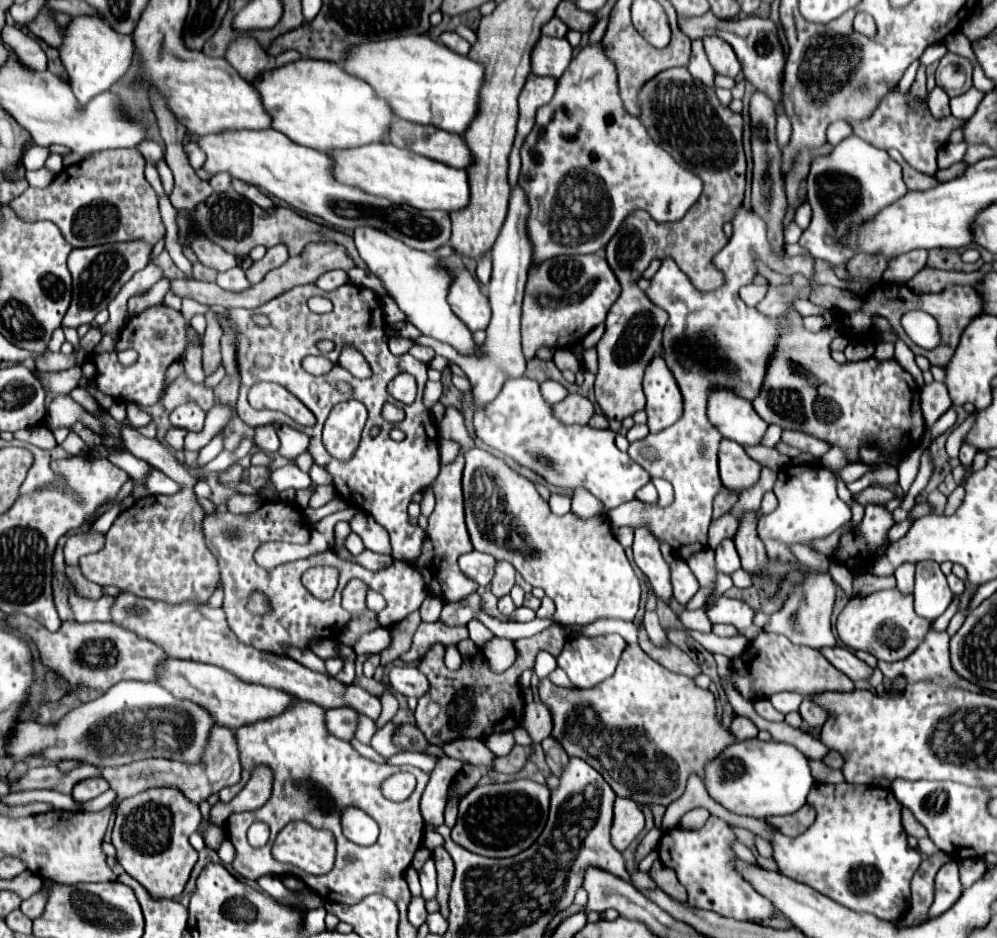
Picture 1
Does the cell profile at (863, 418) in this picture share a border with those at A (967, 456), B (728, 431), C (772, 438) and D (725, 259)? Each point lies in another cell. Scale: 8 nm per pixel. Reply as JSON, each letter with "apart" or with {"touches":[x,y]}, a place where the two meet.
{"A":"apart","B":{"touches":[758,414]},"C":{"touches":[776,425]},"D":{"touches":[769,357]}}

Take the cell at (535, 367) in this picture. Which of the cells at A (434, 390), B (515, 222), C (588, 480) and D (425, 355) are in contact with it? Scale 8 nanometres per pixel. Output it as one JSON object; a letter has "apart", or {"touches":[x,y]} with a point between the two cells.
{"A":"apart","B":{"touches":[525,368]},"C":{"touches":[532,379]},"D":"apart"}

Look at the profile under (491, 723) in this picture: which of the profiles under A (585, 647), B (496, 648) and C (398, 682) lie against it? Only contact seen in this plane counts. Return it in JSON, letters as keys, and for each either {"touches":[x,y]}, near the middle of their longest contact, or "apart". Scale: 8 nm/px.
{"A":{"touches":[563,647]},"B":{"touches":[508,668]},"C":{"touches":[426,677]}}

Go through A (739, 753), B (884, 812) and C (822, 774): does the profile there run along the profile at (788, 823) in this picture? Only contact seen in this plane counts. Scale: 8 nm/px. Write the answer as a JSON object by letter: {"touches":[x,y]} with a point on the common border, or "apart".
{"A":{"touches":[786,814]},"B":{"touches":[804,830]},"C":"apart"}

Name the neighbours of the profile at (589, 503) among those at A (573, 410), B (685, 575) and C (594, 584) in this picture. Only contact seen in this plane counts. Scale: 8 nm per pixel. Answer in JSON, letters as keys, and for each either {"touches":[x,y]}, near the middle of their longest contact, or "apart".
{"A":"apart","B":"apart","C":{"touches":[587,517]}}

